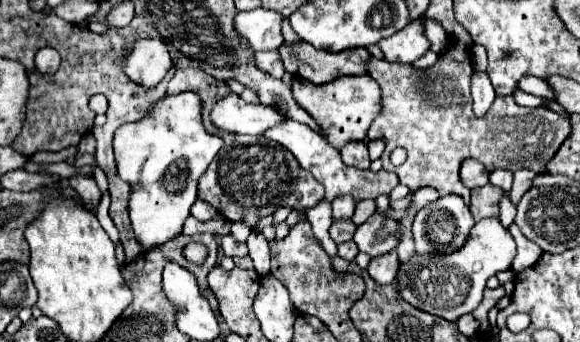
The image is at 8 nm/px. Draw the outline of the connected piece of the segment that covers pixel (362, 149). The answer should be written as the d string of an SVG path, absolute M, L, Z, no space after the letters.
M352 141L348 145L344 145L340 149L342 153L342 161L346 165L352 165L356 169L368 169L370 167L370 159L368 159L368 149L362 141Z

